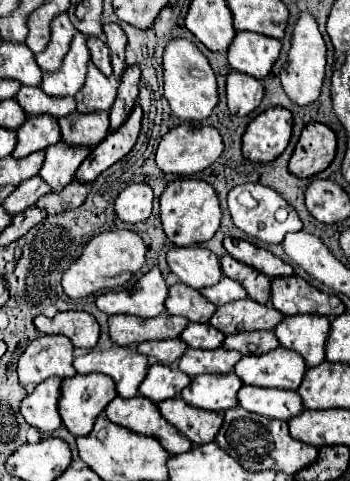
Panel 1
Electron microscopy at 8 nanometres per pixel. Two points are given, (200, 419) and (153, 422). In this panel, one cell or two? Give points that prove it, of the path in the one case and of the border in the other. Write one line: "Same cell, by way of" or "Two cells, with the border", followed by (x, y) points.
Two cells, with the border (158, 405), (158, 410), (160, 410), (162, 416), (186, 436), (190, 442), (193, 442), (193, 445)

